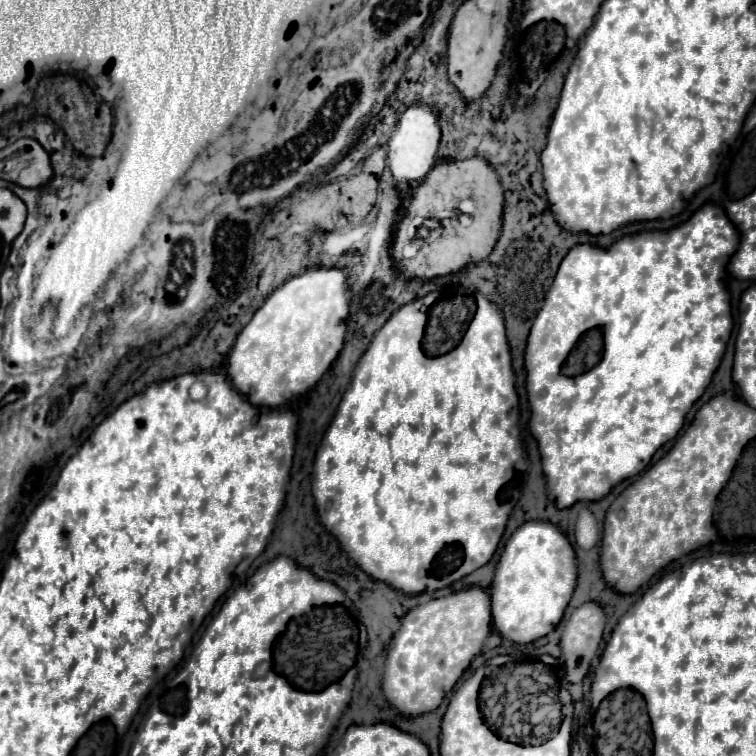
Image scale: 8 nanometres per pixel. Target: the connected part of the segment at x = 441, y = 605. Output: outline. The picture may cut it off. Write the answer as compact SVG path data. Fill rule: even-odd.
M480 587L432 599L412 609L396 631L386 657L382 691L388 705L404 717L418 717L438 709L444 695L452 691L474 655L480 653L490 627L490 595Z

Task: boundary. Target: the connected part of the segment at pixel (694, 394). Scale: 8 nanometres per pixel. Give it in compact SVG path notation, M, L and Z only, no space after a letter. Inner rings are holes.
M704 205L698 209L684 225L674 227L670 231L662 233L648 233L642 231L638 235L622 237L616 241L610 249L598 249L592 245L578 245L562 259L560 269L554 277L554 283L550 291L544 297L544 305L540 313L536 315L536 323L532 325L532 331L528 335L526 351L524 351L524 367L526 367L526 391L528 391L528 403L530 403L530 423L528 429L538 441L538 451L542 457L542 471L548 487L548 499L558 509L568 509L576 501L600 501L604 499L618 483L624 479L638 475L646 469L652 455L670 439L678 435L678 431L684 425L684 417L690 411L690 407L702 397L704 389L708 387L714 371L718 369L722 355L726 351L726 343L732 333L732 315L730 315L730 295L726 291L726 263L732 257L732 253L738 247L738 231L730 223L730 219L724 215L724 209L714 205ZM588 331L598 331L602 335L604 353L602 359L592 359L592 353L588 357L578 351L582 345L582 337Z

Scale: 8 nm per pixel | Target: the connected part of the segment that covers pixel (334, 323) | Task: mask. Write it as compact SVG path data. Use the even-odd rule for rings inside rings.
M308 269L308 271L304 271L302 275L292 277L290 281L286 281L280 289L276 289L276 291L264 301L264 305L254 313L254 317L250 319L250 323L240 331L240 335L238 335L238 339L236 339L236 343L234 343L232 351L230 351L228 365L226 365L226 377L228 377L228 381L230 381L232 387L234 387L238 393L242 393L254 407L278 409L278 407L282 407L282 405L288 405L288 403L300 399L310 387L314 387L314 385L320 381L320 377L330 369L332 361L338 357L338 353L340 353L340 349L342 349L342 345L344 345L344 333L346 333L344 321L346 321L346 315L348 315L348 291L346 291L346 273L344 273L342 269Z

